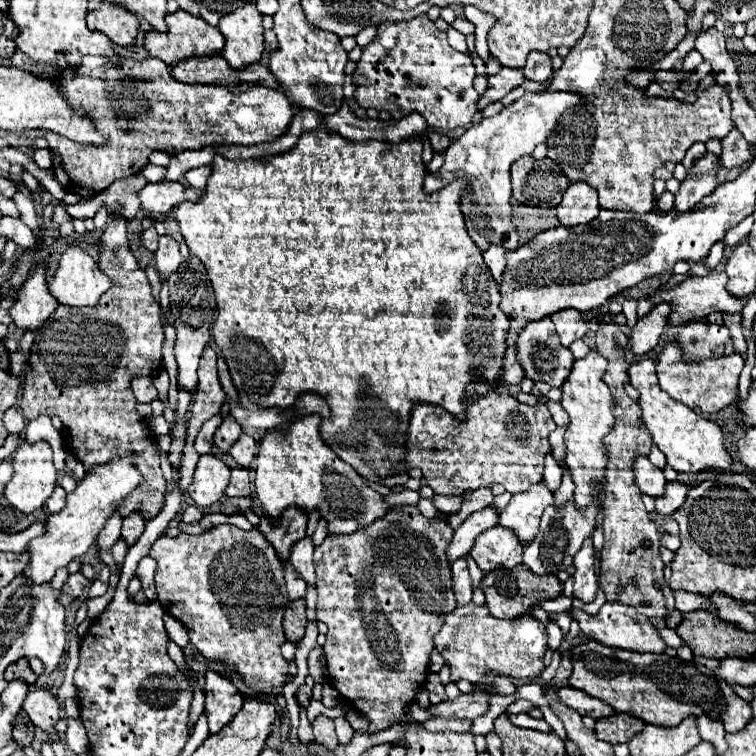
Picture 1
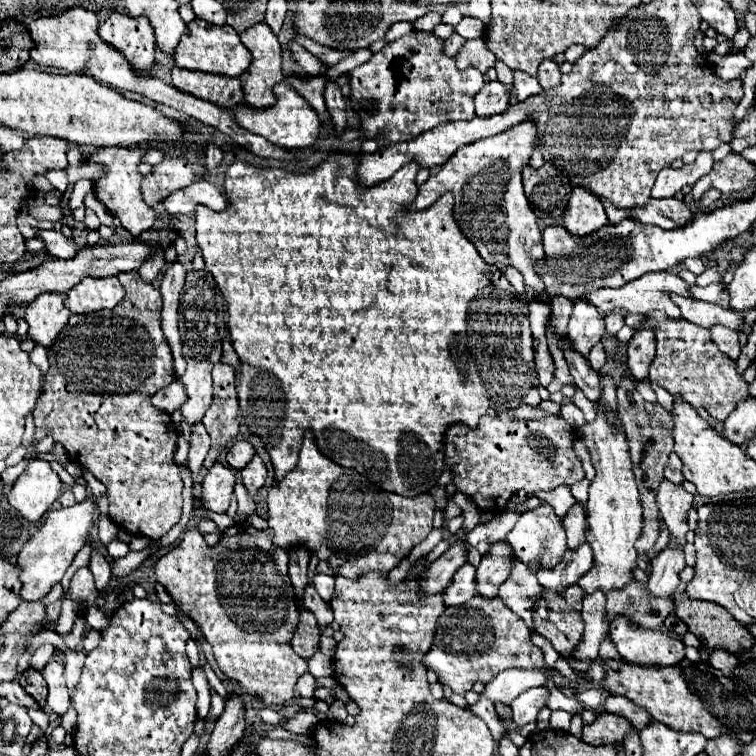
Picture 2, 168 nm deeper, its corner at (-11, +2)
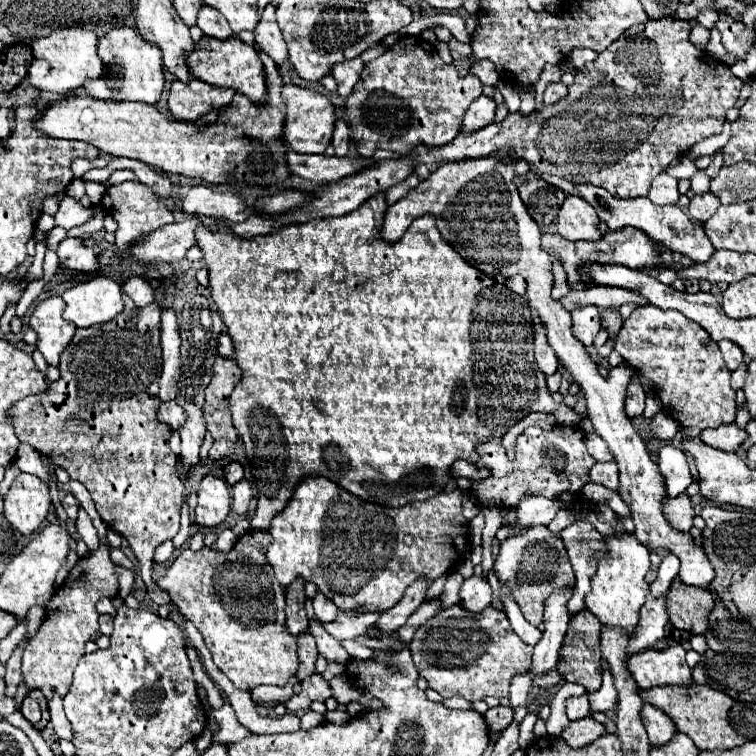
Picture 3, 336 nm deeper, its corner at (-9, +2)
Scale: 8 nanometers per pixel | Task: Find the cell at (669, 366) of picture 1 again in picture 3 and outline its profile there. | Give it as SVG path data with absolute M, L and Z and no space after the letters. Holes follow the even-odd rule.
M653 305L637 307L629 319L625 321L623 329L619 331L615 339L615 349L625 359L627 365L631 365L635 371L645 375L653 383L655 395L663 403L663 411L667 411L675 421L679 421L683 427L697 427L697 429L717 429L721 425L735 421L735 393L729 385L729 369L725 369L725 361L721 361L721 351L717 343L709 337L709 333L683 317L675 311L661 311Z

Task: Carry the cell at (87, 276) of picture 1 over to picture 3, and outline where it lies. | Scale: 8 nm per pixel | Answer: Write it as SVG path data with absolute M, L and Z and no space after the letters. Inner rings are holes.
M109 277L79 283L67 289L61 297L67 303L63 317L83 329L111 321L125 307L119 283Z

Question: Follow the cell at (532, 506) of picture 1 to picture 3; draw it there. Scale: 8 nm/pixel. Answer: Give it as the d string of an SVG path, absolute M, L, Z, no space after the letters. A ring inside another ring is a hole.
M545 525L531 527L523 535L501 541L499 555L493 563L493 573L499 581L507 583L523 617L531 625L543 623L543 605L555 589L571 587L575 583L575 573L571 569L563 541L555 533L551 533ZM531 543L539 543L539 545L531 545Z

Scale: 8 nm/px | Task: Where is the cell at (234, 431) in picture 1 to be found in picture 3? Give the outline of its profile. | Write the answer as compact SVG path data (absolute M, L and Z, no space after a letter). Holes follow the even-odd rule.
M233 461L233 463L225 465L225 467L223 467L223 479L225 479L229 485L239 483L239 481L243 479L243 467L241 467L241 463Z

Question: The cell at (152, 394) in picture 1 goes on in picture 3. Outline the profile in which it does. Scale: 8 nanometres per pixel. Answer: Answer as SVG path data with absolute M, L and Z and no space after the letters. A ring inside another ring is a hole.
M169 401L169 403L165 403L165 405L159 405L157 417L159 417L165 425L169 425L173 431L177 431L177 429L187 421L185 411L183 411L175 401Z

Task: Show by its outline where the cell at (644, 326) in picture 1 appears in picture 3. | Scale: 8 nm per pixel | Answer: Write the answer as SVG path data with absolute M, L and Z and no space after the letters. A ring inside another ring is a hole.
M633 375L633 381L627 389L627 399L625 399L625 415L631 419L641 417L643 407L645 407L645 391L643 391L637 375Z

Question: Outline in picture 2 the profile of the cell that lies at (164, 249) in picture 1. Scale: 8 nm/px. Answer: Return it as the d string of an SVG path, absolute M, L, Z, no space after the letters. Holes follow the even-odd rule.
M179 259L169 263L163 279L161 279L161 295L163 295L163 333L175 353L175 375L181 377L185 373L185 359L181 355L181 337L177 329L177 305L179 305L179 293L185 285L185 273L187 265Z

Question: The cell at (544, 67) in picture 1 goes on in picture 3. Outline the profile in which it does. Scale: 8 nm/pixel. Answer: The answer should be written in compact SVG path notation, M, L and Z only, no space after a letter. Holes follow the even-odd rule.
M551 83L545 89L545 105L555 105L557 101L565 99L567 95L567 87L563 83Z

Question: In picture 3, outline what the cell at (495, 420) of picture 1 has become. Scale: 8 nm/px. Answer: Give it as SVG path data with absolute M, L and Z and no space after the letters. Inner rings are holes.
M557 425L551 431L539 427L529 427L515 445L515 459L505 455L505 449L499 441L487 441L477 447L479 463L491 469L491 477L475 481L471 487L473 497L479 503L493 501L497 507L513 509L525 495L539 495L555 499L561 493L579 493L585 483L589 483L589 471L595 465L595 459L585 447L585 435L579 427Z

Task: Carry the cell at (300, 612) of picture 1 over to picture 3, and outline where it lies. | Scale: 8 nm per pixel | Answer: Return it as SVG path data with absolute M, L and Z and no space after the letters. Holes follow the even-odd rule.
M301 633L299 637L299 669L297 669L297 679L303 681L309 675L315 673L315 661L319 657L317 647L315 647L315 639L309 633Z

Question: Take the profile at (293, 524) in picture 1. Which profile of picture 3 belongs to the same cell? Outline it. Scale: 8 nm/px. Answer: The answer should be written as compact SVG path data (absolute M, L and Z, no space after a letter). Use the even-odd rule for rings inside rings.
M295 581L289 589L287 589L287 619L285 619L285 627L289 633L299 635L307 629L309 621L305 615L305 583L303 581Z

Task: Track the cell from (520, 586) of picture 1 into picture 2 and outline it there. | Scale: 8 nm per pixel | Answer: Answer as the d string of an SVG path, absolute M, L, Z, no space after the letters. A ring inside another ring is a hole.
M575 583L561 593L543 589L543 597L535 599L533 607L533 631L547 637L567 659L583 633L583 621L579 617L581 599L583 589Z

